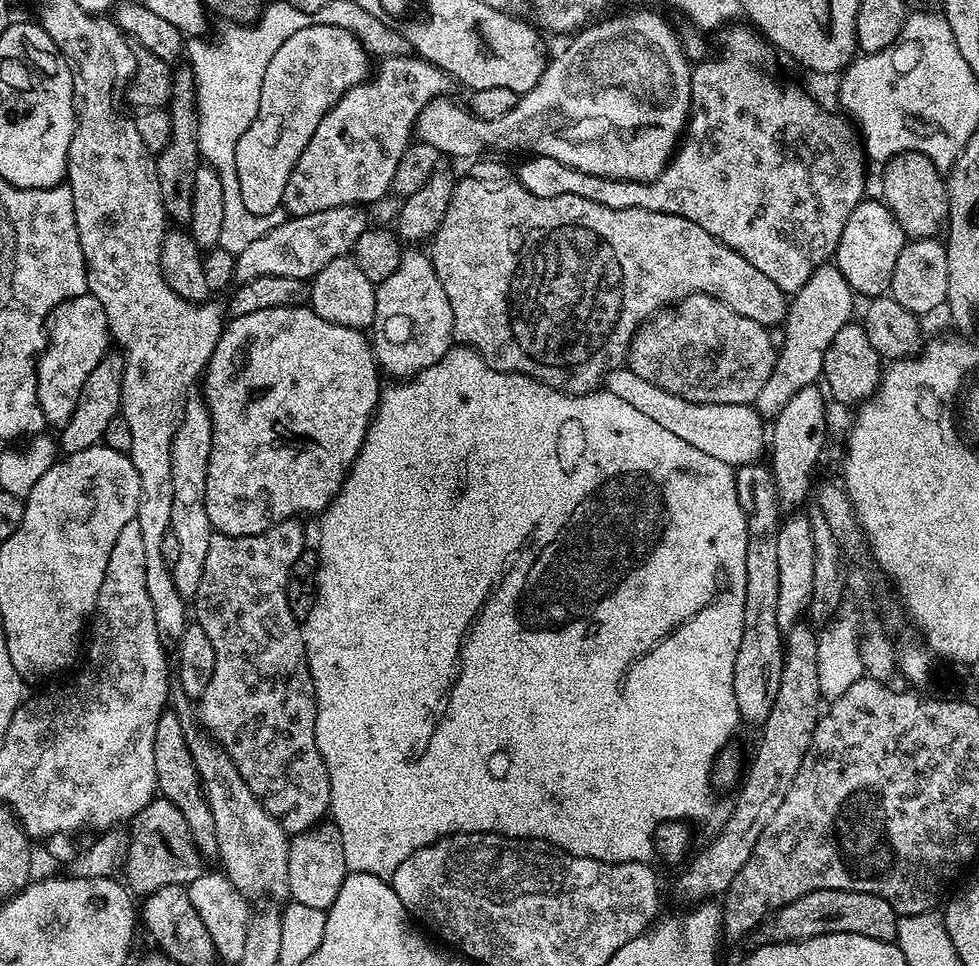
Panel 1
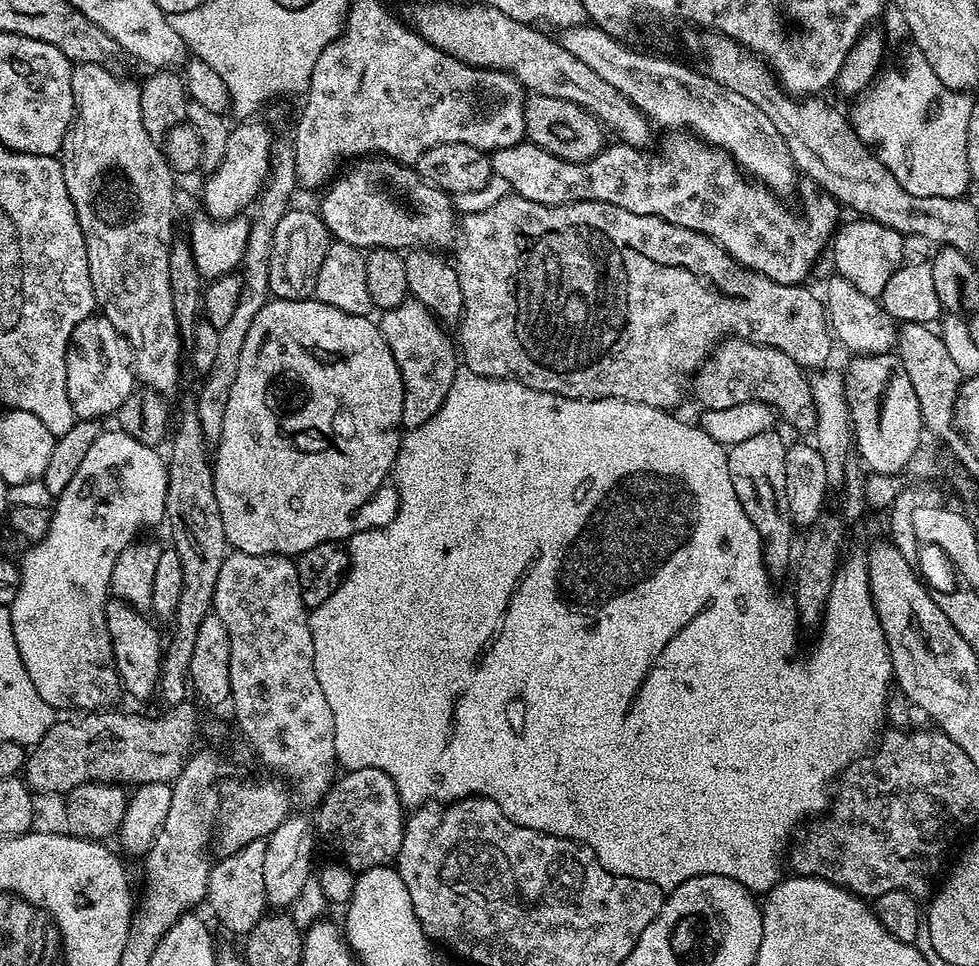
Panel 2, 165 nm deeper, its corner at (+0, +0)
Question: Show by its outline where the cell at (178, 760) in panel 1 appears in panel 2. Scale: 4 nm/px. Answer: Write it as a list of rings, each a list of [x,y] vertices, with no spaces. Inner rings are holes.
[[[109,599],[103,605],[103,623],[108,625],[108,633],[112,639],[112,654],[116,661],[116,675],[119,683],[136,700],[144,700],[160,687],[160,662],[162,659],[162,643],[156,628],[147,620],[145,613],[139,608],[132,608],[125,600]]]

